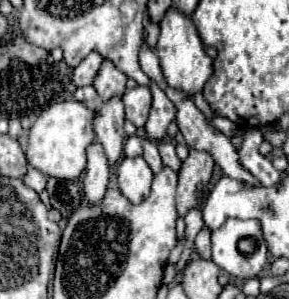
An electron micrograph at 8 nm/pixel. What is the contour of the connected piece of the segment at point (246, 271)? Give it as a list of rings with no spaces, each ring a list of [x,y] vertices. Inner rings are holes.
[[[227,220],[223,226],[211,232],[211,248],[211,260],[239,280],[259,276],[267,262],[267,244],[255,220]],[[241,238],[249,238],[255,242],[255,250],[251,254],[243,254],[239,250],[237,244]]]

